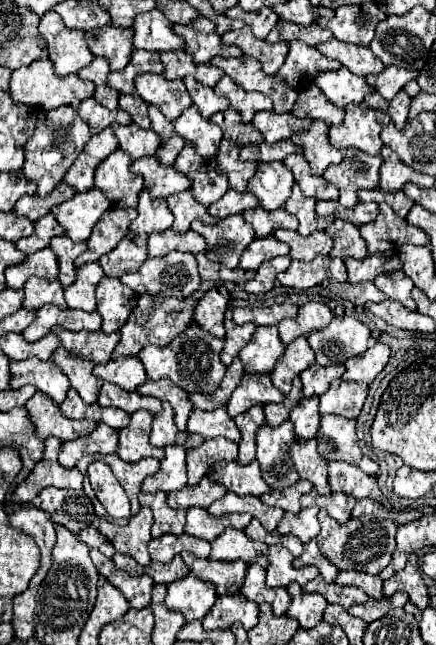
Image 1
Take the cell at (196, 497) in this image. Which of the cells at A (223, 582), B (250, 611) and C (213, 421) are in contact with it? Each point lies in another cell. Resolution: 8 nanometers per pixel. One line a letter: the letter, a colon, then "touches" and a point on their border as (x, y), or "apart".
A: apart
B: apart
C: apart

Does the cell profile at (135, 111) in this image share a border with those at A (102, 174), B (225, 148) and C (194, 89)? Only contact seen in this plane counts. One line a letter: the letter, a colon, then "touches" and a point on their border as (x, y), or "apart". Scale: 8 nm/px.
A: apart
B: apart
C: apart

